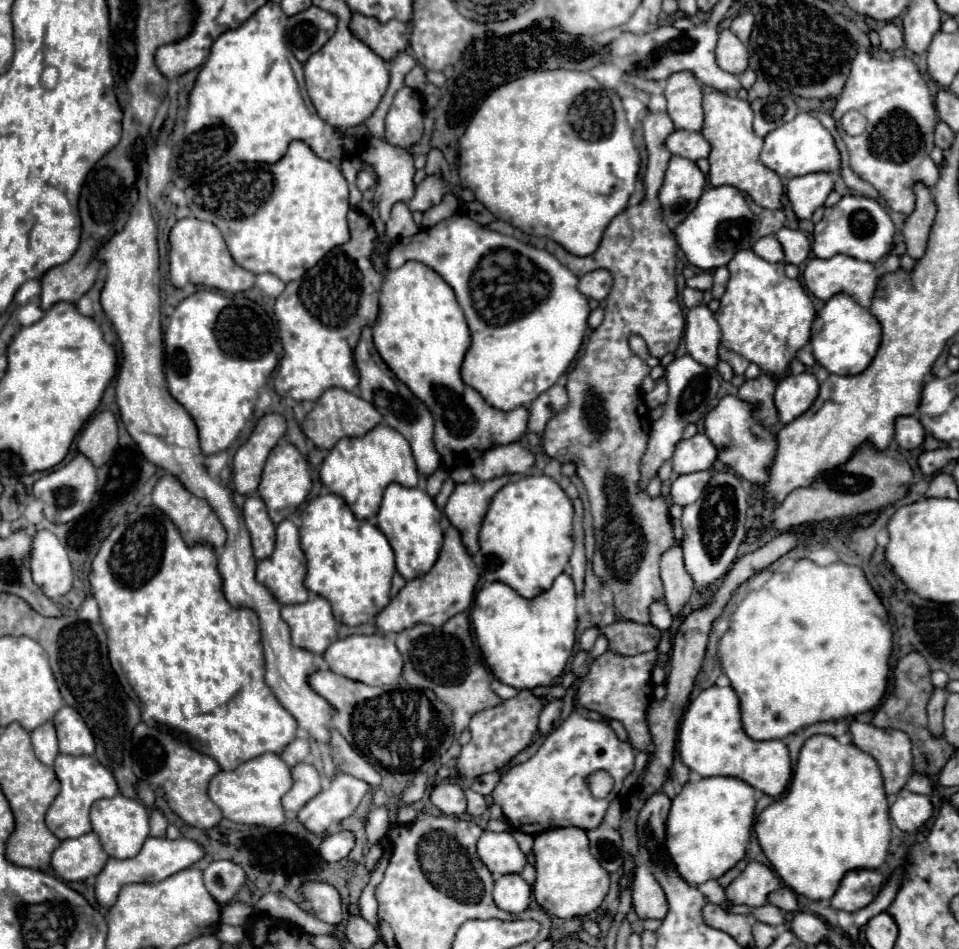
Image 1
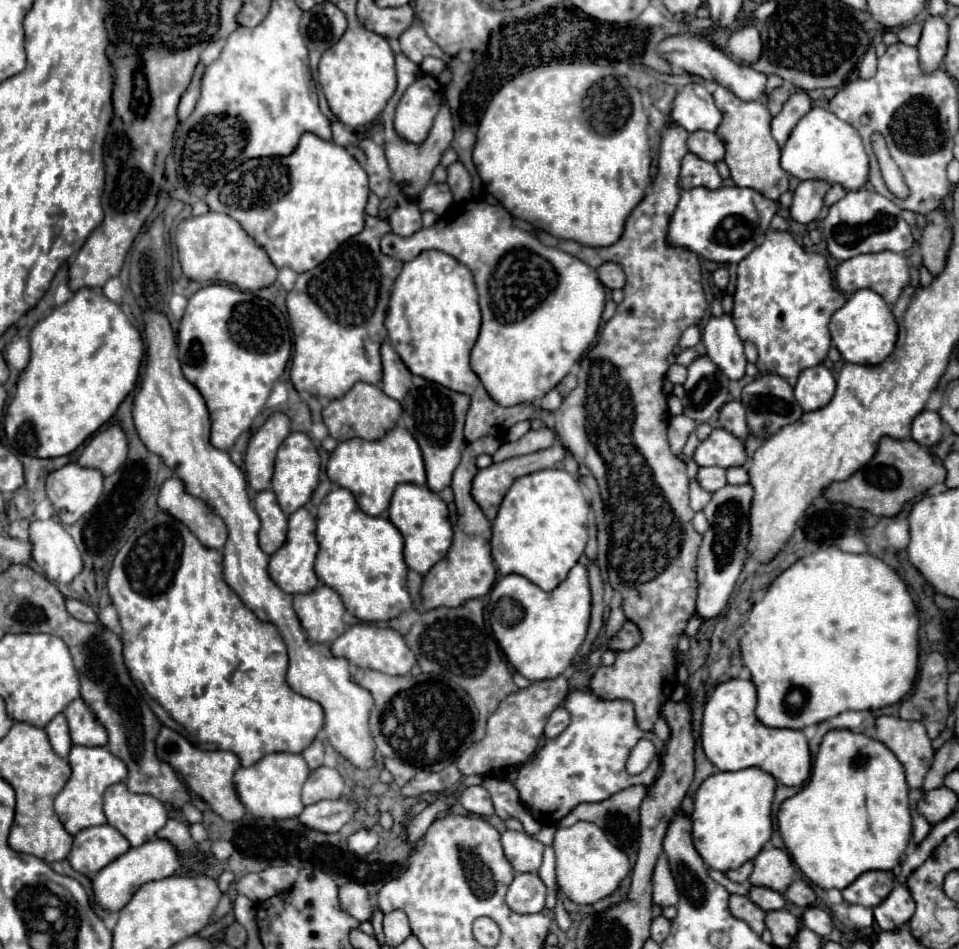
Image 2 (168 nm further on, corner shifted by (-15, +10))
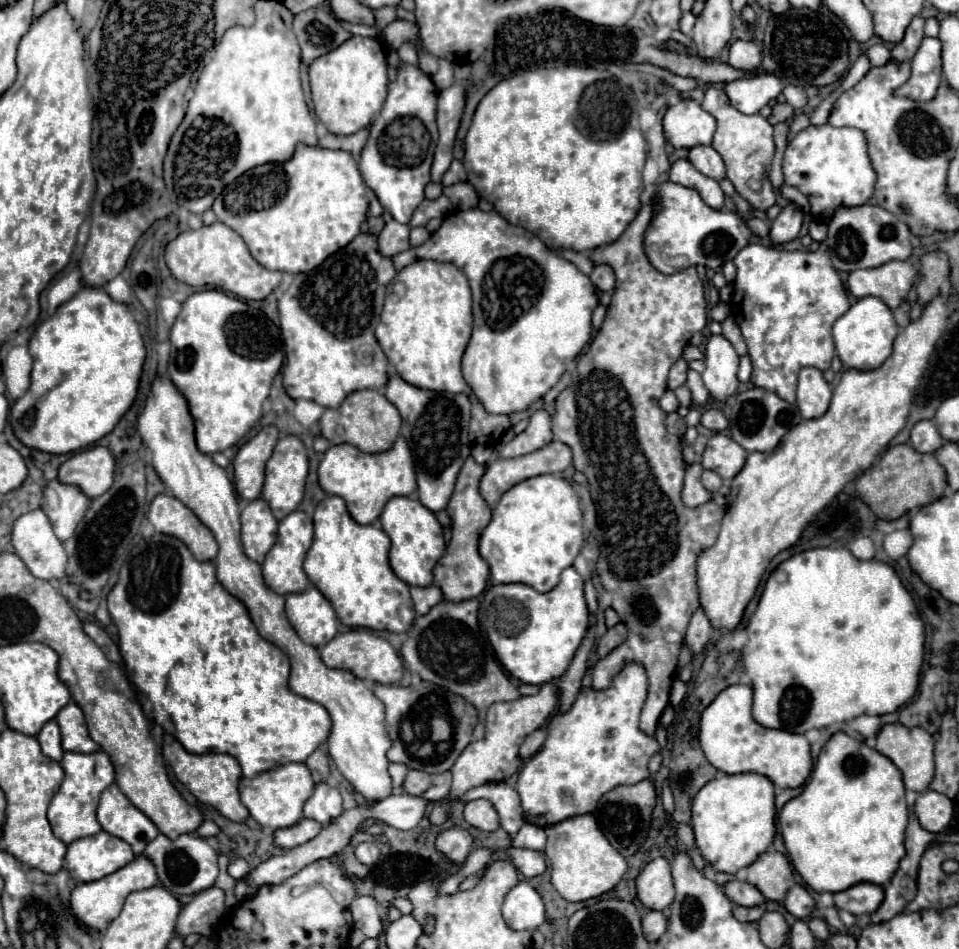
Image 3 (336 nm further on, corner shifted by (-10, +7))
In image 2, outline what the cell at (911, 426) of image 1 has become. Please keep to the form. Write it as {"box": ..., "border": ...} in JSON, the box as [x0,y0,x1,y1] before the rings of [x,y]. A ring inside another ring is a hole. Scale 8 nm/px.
{"box":[911,411,943,447],"border":[[[921,411],[915,419],[913,419],[913,427],[911,427],[911,437],[925,447],[931,447],[935,443],[941,441],[943,435],[943,423],[939,413],[935,411]]]}

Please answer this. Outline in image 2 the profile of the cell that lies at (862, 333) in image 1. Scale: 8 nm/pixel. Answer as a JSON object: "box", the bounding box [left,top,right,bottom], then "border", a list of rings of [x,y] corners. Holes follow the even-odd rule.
{"box":[829,289,897,365],"border":[[[859,289],[849,295],[847,303],[833,313],[829,331],[833,345],[839,349],[843,361],[859,365],[881,363],[893,351],[897,341],[897,321],[891,313],[891,307],[871,289]]]}

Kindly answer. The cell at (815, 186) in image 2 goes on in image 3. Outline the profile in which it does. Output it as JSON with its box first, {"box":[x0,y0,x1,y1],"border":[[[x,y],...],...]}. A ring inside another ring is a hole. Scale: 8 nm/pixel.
{"box":[770,204,802,246],"border":[[[788,204],[788,206],[778,214],[778,218],[772,222],[770,242],[772,242],[774,246],[780,246],[780,244],[786,244],[786,242],[798,238],[800,226],[802,226],[802,212],[800,212],[794,204]]]}

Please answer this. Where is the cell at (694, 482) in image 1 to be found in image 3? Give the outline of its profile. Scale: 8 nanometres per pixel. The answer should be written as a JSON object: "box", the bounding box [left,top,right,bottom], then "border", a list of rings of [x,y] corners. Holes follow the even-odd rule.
{"box":[700,470,724,492],"border":[[[704,470],[700,480],[702,480],[704,488],[706,488],[706,490],[710,490],[710,492],[718,492],[718,490],[720,490],[720,486],[724,484],[724,480],[722,480],[716,472],[712,472],[712,470]]]}

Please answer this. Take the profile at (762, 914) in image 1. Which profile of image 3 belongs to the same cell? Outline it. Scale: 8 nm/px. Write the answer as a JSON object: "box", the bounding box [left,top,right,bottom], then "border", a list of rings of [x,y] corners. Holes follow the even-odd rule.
{"box":[724,880,764,906],"border":[[[730,880],[724,884],[724,894],[728,896],[730,902],[740,904],[740,906],[760,906],[764,904],[764,896],[750,886],[748,882],[738,882],[738,880]]]}

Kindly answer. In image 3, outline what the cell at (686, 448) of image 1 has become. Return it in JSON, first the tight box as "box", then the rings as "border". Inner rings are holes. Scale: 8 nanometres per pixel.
{"box":[702,434,748,480],"border":[[[714,434],[702,454],[702,468],[718,472],[724,480],[732,480],[742,470],[746,458],[748,452],[742,452],[742,446],[734,444],[730,436]]]}

